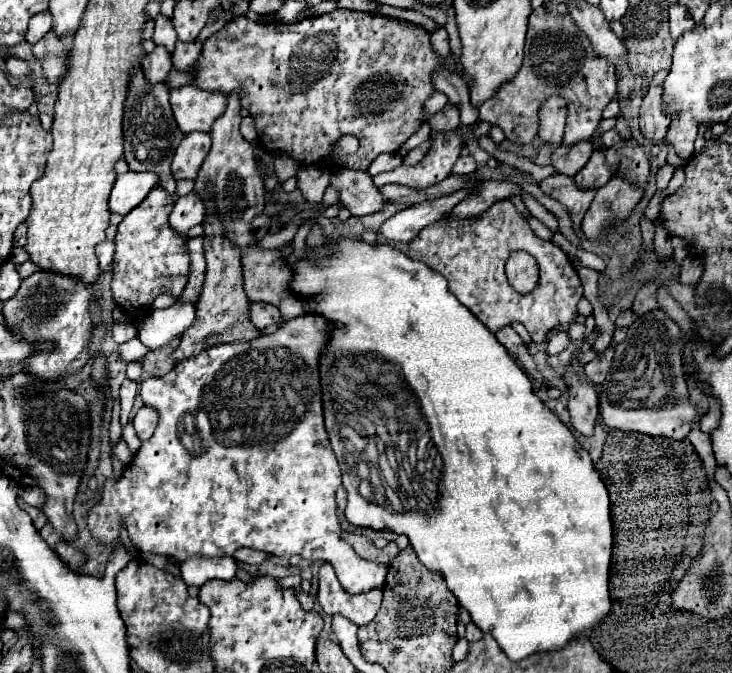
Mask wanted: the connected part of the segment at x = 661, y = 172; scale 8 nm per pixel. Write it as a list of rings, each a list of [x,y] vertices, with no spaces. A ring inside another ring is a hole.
[[[670,163],[662,165],[662,167],[658,169],[658,173],[656,173],[656,185],[658,185],[660,189],[664,189],[664,187],[668,185],[668,181],[670,181],[672,173],[674,173],[674,167],[672,167]]]

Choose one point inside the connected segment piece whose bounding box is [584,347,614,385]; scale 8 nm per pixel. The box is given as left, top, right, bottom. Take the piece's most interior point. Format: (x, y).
(597, 369)

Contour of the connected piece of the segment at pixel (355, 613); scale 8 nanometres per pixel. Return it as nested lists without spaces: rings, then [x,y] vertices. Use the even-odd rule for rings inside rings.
[[[324,563],[318,573],[320,589],[318,589],[318,603],[328,615],[344,615],[346,619],[354,621],[356,625],[370,623],[382,603],[382,589],[372,589],[368,593],[350,595],[342,589],[338,583],[338,577],[334,573],[334,567],[330,563]]]

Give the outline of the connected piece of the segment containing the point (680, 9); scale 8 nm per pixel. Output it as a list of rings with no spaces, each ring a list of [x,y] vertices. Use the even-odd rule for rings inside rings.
[[[682,3],[670,5],[670,35],[674,39],[678,39],[684,31],[690,31],[694,25],[694,19],[688,15],[688,9]]]

